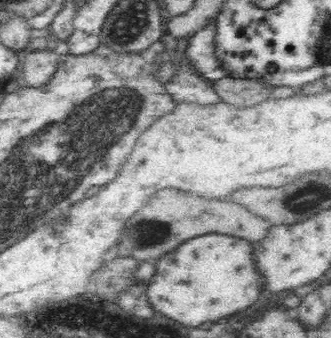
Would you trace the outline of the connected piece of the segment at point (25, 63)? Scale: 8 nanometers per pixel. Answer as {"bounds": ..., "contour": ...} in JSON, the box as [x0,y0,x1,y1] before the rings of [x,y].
{"bounds":[17,46,59,87],"contour":[[[52,46],[46,50],[26,51],[21,54],[17,73],[24,76],[29,87],[44,86],[56,72],[59,56]]]}

